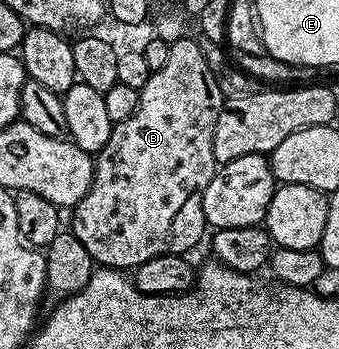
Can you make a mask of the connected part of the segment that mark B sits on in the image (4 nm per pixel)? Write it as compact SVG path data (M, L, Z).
M182 36L169 44L167 64L150 73L147 84L143 84L143 88L138 93L135 112L131 112L131 116L127 116L127 120L113 123L113 131L107 144L103 144L103 148L95 156L91 188L87 192L87 196L83 196L83 200L79 200L79 204L72 207L71 210L71 214L73 214L71 233L79 240L79 244L83 244L83 248L87 248L87 252L98 267L129 272L139 264L147 264L147 260L155 260L155 256L188 255L189 249L204 236L205 230L207 231L207 223L203 216L203 192L207 188L207 184L211 184L214 174L219 169L219 163L215 160L213 137L215 136L215 120L219 120L222 101L223 95L217 83L217 77L213 75L207 64L207 56L203 56L201 42L198 39L189 38L189 36Z

